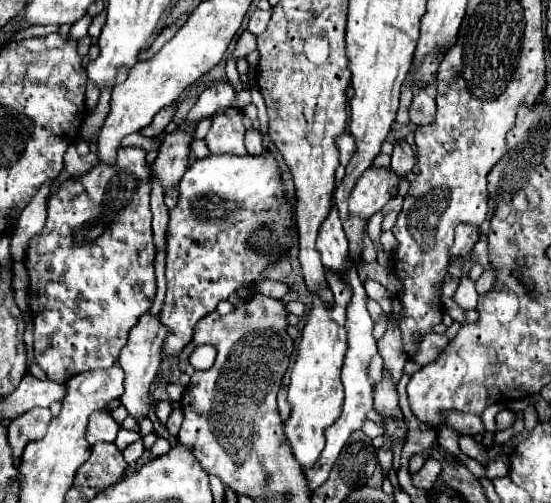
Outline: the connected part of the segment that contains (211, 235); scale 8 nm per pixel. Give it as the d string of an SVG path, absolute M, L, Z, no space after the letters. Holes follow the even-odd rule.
M264 152L260 156L234 156L234 154L210 154L190 164L186 174L180 180L180 196L174 210L168 212L170 222L166 230L166 298L160 312L160 322L168 328L162 352L166 356L178 356L182 348L192 340L192 332L198 320L206 314L214 312L218 302L228 300L232 292L240 286L252 286L260 280L278 280L284 282L292 272L292 264L288 258L288 250L292 246L292 204L286 200L286 192L282 188L282 172L278 168L278 160ZM216 200L226 202L226 210L216 208ZM262 226L270 226L278 242L260 242L260 248L252 248L252 238ZM282 250L286 256L280 260L270 260L270 254Z

